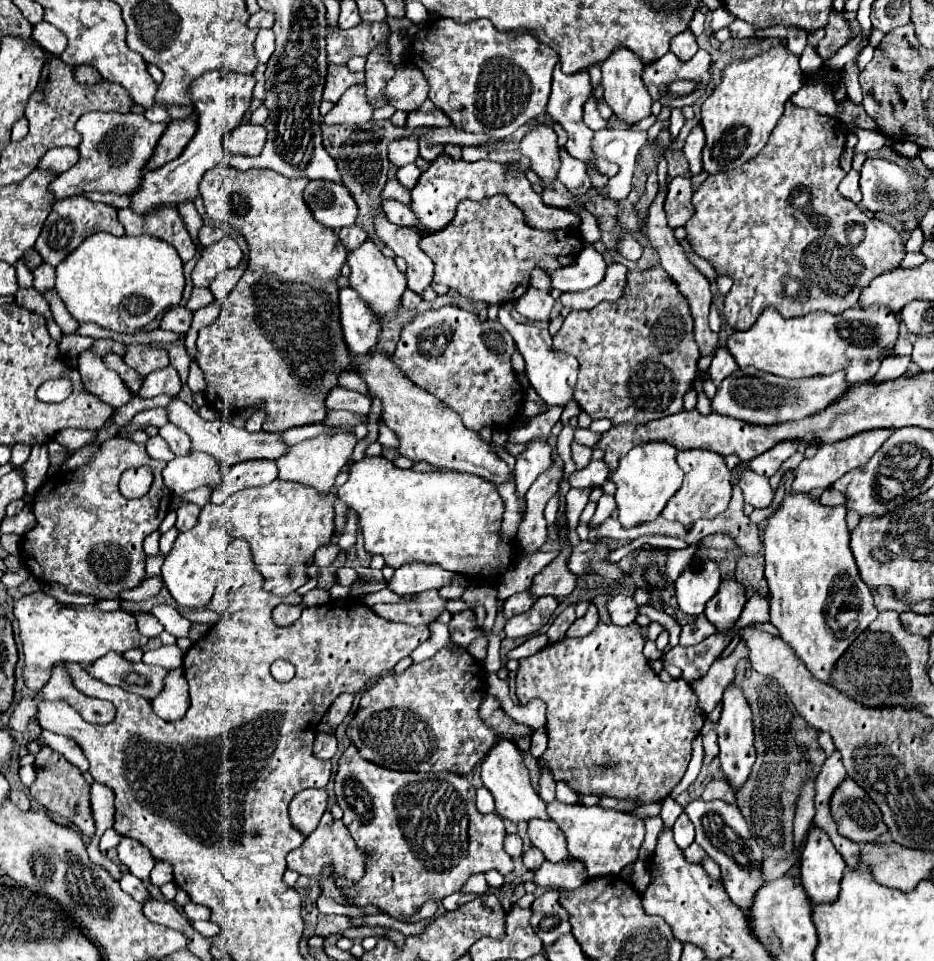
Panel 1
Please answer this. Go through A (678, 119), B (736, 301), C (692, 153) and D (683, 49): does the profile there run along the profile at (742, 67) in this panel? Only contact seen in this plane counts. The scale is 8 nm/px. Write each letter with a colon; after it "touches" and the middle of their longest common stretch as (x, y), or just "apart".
A: apart
B: touches (759, 151)
C: touches (703, 147)
D: apart

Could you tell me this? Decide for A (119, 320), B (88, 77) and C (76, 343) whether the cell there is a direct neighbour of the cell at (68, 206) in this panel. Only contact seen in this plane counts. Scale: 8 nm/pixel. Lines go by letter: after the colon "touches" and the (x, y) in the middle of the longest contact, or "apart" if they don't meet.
A: touches (85, 239)
B: apart
C: apart

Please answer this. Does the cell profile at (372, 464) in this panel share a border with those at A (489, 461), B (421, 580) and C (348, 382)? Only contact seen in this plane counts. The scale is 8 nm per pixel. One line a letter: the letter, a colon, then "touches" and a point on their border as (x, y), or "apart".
A: touches (471, 476)
B: touches (427, 563)
C: apart

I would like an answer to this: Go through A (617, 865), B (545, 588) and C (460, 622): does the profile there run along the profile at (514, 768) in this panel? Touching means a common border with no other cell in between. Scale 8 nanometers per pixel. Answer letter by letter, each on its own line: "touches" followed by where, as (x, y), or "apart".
A: touches (547, 812)
B: apart
C: apart

